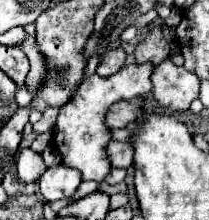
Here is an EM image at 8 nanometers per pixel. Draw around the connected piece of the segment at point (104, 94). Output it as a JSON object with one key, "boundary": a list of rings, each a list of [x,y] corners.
{"boundary":[[[132,63],[132,65],[126,65],[124,69],[120,69],[112,77],[90,75],[80,83],[74,99],[70,103],[66,103],[64,107],[60,107],[58,121],[56,121],[56,137],[54,137],[56,143],[54,145],[64,155],[64,165],[78,169],[82,173],[84,181],[100,183],[110,173],[112,167],[110,167],[110,161],[104,151],[106,143],[110,141],[110,131],[104,125],[106,111],[112,103],[116,103],[120,99],[132,99],[132,97],[150,93],[152,91],[152,81],[150,81],[152,69],[154,69],[152,63],[144,63],[144,65]]]}

